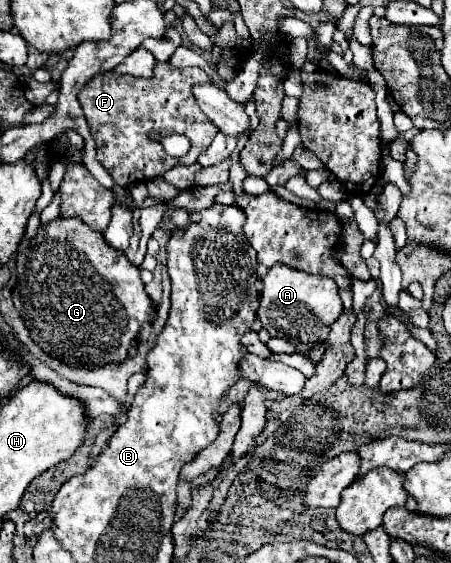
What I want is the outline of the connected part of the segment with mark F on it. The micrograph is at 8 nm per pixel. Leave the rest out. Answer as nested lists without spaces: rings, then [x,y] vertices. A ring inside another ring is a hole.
[[[156,62],[152,78],[118,76],[104,72],[94,76],[80,90],[78,102],[96,140],[96,158],[112,174],[116,184],[130,187],[144,178],[152,180],[162,176],[174,164],[194,164],[200,152],[210,146],[218,126],[208,122],[206,114],[200,110],[200,106],[196,106],[196,98],[192,94],[194,84],[204,82],[210,82],[210,78],[202,68],[174,68],[170,62]],[[152,132],[160,136],[184,134],[192,142],[192,148],[186,156],[172,158],[170,154],[166,154],[160,140],[150,138]]]

